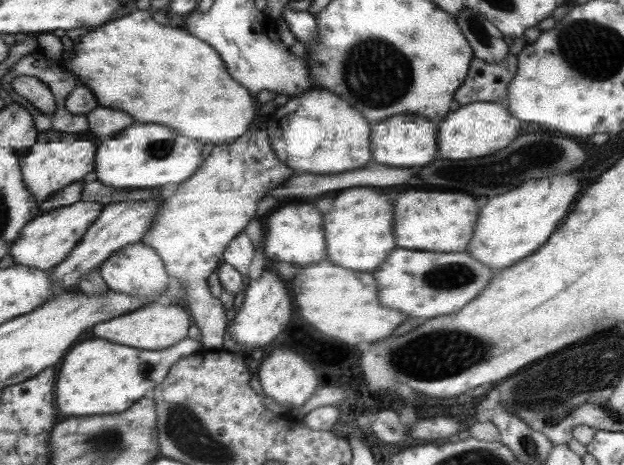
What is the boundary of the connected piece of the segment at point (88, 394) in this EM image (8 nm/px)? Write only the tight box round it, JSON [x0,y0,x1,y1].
[57,337,202,415]

